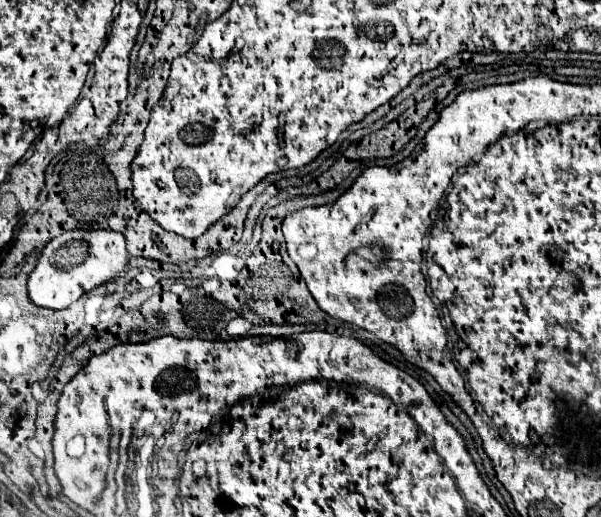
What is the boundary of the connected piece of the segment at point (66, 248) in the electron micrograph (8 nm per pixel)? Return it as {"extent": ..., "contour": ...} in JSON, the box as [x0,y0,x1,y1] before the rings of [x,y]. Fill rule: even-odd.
{"extent":[28,231,128,309],"contour":[[[66,231],[52,239],[40,253],[40,259],[28,275],[28,297],[44,309],[66,309],[84,293],[126,271],[128,253],[122,233],[116,231]]]}

